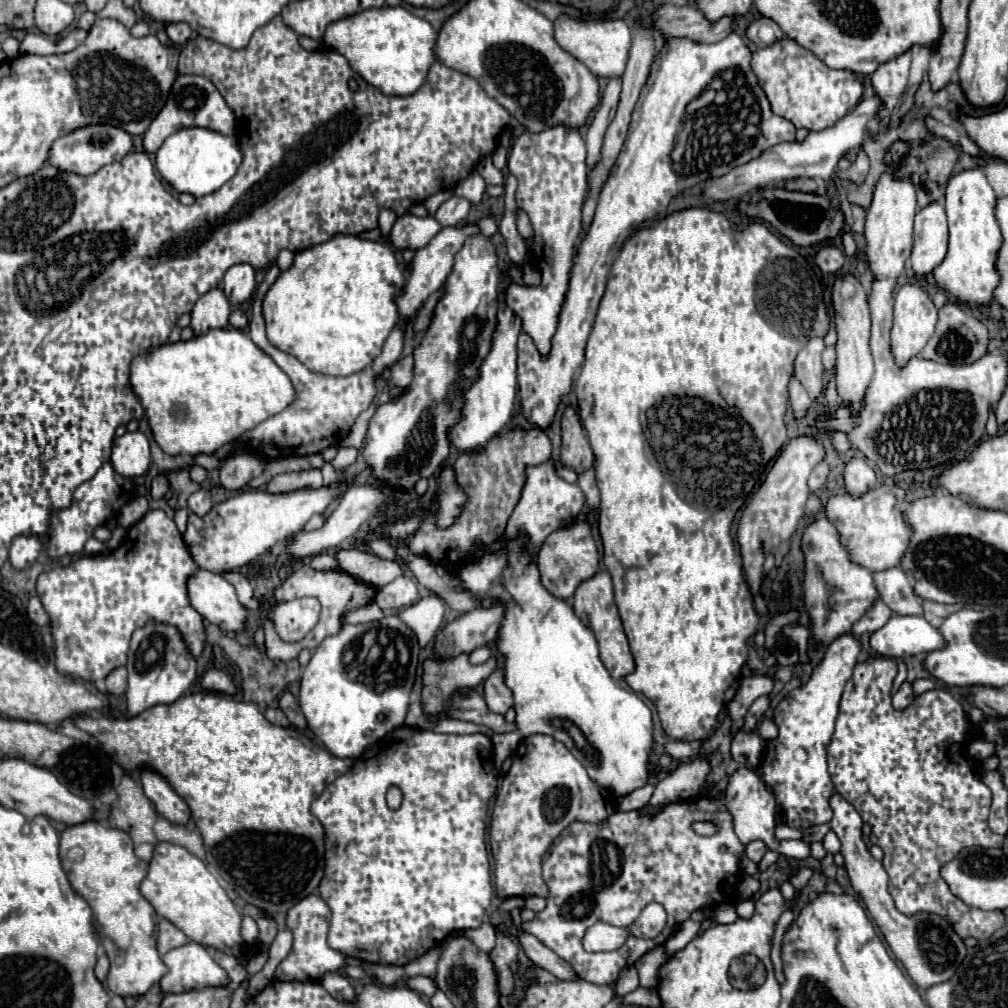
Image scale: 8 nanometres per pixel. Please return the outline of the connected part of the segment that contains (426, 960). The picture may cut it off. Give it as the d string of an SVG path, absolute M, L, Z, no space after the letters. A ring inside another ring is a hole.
M438 944L436 948L432 948L428 954L420 956L418 960L406 964L406 966L404 966L406 978L414 978L414 976L428 976L428 978L434 978L434 974L436 974L436 964L438 964L440 954L442 954L442 944Z

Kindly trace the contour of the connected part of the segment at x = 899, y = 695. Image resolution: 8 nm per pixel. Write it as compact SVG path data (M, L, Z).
M904 682L898 692L892 696L892 704L896 710L904 710L910 702L914 700L914 690L912 690L912 684L910 682Z

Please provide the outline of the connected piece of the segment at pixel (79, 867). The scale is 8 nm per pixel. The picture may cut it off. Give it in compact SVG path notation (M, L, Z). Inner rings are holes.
M94 820L68 826L62 832L60 860L72 890L92 908L96 932L110 958L108 990L122 998L146 994L166 974L166 966L156 950L156 912L140 894L140 882L146 878L148 864L134 854L128 834Z

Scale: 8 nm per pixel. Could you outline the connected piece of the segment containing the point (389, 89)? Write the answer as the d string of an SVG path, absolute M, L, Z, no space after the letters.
M384 6L360 10L354 16L332 22L326 28L324 44L346 56L350 66L382 94L410 96L424 84L430 66L436 62L436 38L438 32L430 22L410 14L402 6Z

